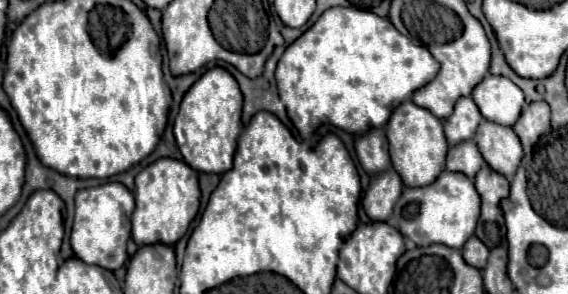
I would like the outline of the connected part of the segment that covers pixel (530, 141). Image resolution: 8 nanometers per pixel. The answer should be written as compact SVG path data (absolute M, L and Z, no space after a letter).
M536 101L536 103L524 105L524 111L512 129L520 137L520 141L526 149L534 147L534 143L550 131L550 107L548 107L548 103Z

